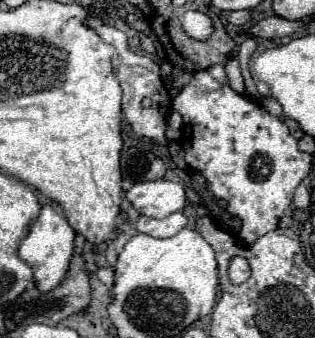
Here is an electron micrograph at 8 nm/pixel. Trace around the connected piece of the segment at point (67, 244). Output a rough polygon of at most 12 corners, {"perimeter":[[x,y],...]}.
{"perimeter":[[43,205],[19,247],[39,291],[61,283],[75,231]]}

